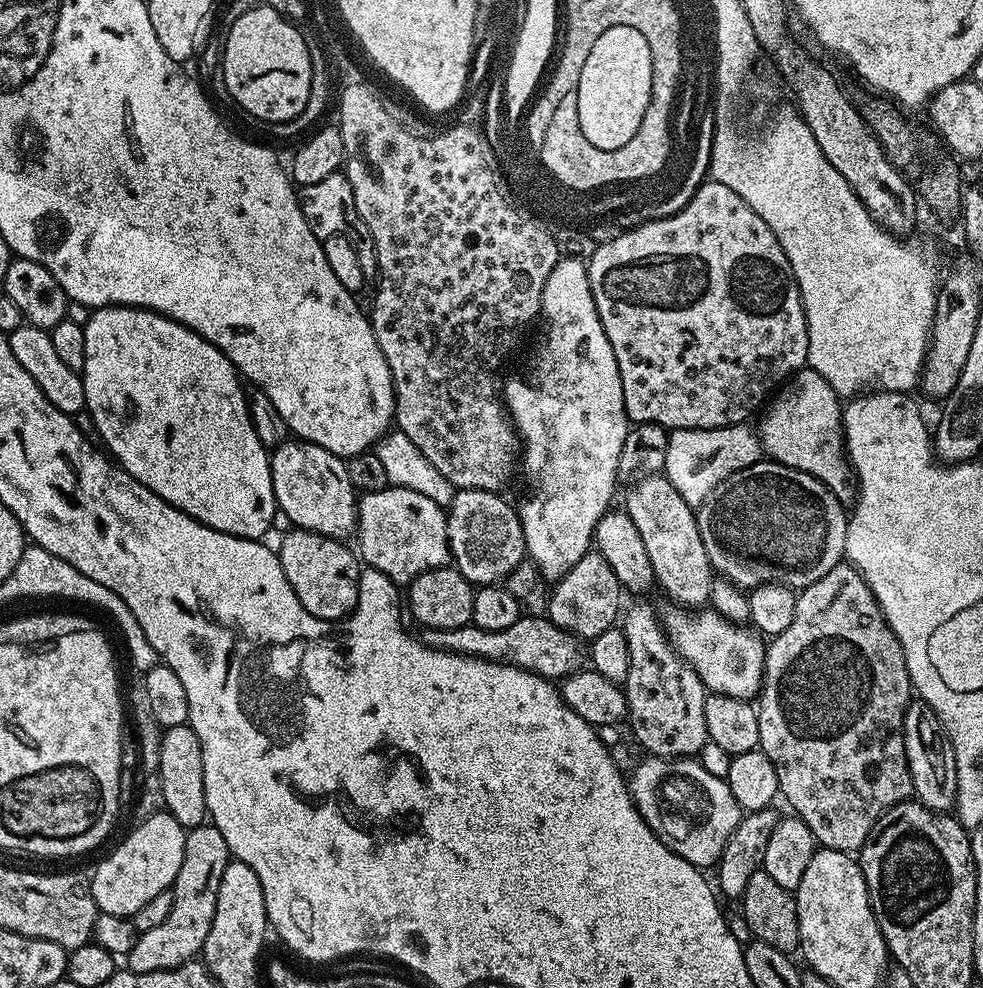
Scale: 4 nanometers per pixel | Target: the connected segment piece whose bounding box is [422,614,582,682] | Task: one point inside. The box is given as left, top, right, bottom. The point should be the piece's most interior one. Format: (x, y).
(536, 643)

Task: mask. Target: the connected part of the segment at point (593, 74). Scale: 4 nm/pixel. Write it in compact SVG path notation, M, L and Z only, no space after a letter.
M610 26L591 47L576 87L574 101L586 140L602 148L624 145L638 131L650 85L652 55L646 38L630 26Z

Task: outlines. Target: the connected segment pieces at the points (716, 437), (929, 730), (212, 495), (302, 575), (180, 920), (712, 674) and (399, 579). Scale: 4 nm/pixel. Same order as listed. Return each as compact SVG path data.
M743 423L725 428L675 429L668 438L663 475L667 476L674 490L686 498L688 504L699 506L712 493L712 488L718 486L718 482L761 459L759 435L748 427L747 423Z
M916 698L908 705L904 715L904 745L915 799L935 812L951 813L956 806L958 790L954 750L938 714L934 714L934 710L925 700Z
M123 306L97 308L91 313L88 324L84 326L84 333L86 334L86 362L82 373L84 406L87 415L92 418L94 432L104 439L103 447L110 453L111 459L125 472L129 472L135 480L142 482L142 486L146 486L154 494L158 494L158 498L162 498L188 516L193 516L198 523L205 524L207 528L213 528L231 536L241 536L247 540L264 538L268 527L272 524L272 519L278 516L274 498L274 482L270 474L270 452L264 447L258 434L254 434L254 426L250 422L248 413L246 388L236 367L230 362L230 358L226 358L226 354L222 354L222 350L218 350L218 346L206 342L206 338L202 338L194 330L190 330L176 320L171 320L168 316L152 312L149 308Z
M293 527L278 547L280 565L302 606L320 620L342 620L360 596L361 561L345 541Z
M211 822L187 829L182 870L178 870L178 878L170 889L174 894L174 906L170 906L170 914L166 914L166 919L159 926L154 926L154 930L137 935L134 950L130 950L126 958L127 971L170 970L203 953L206 934L210 934L210 922L214 922L214 906L218 906L218 882L229 859L226 838L222 838Z
M679 606L669 609L662 616L664 633L668 635L668 641L678 655L687 660L689 666L696 671L709 693L746 701L759 697L764 686L766 644L755 631L731 624L711 610L689 610Z
M389 486L359 497L354 540L360 543L359 559L398 586L407 586L423 572L445 567L450 560L445 509L423 494L400 487Z

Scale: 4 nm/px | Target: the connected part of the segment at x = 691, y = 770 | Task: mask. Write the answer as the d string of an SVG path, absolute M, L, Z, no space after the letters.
M645 755L643 759L627 782L632 801L652 833L695 868L708 870L711 864L719 865L722 850L742 815L727 779L710 774L696 758Z

